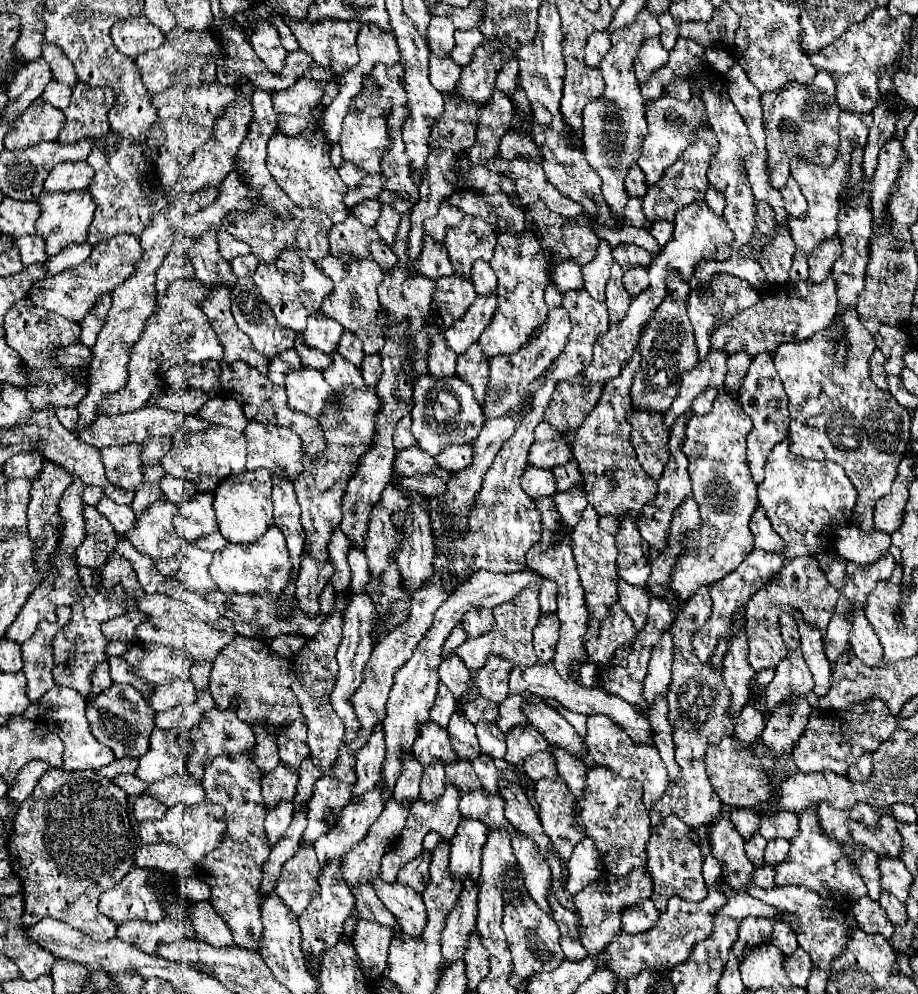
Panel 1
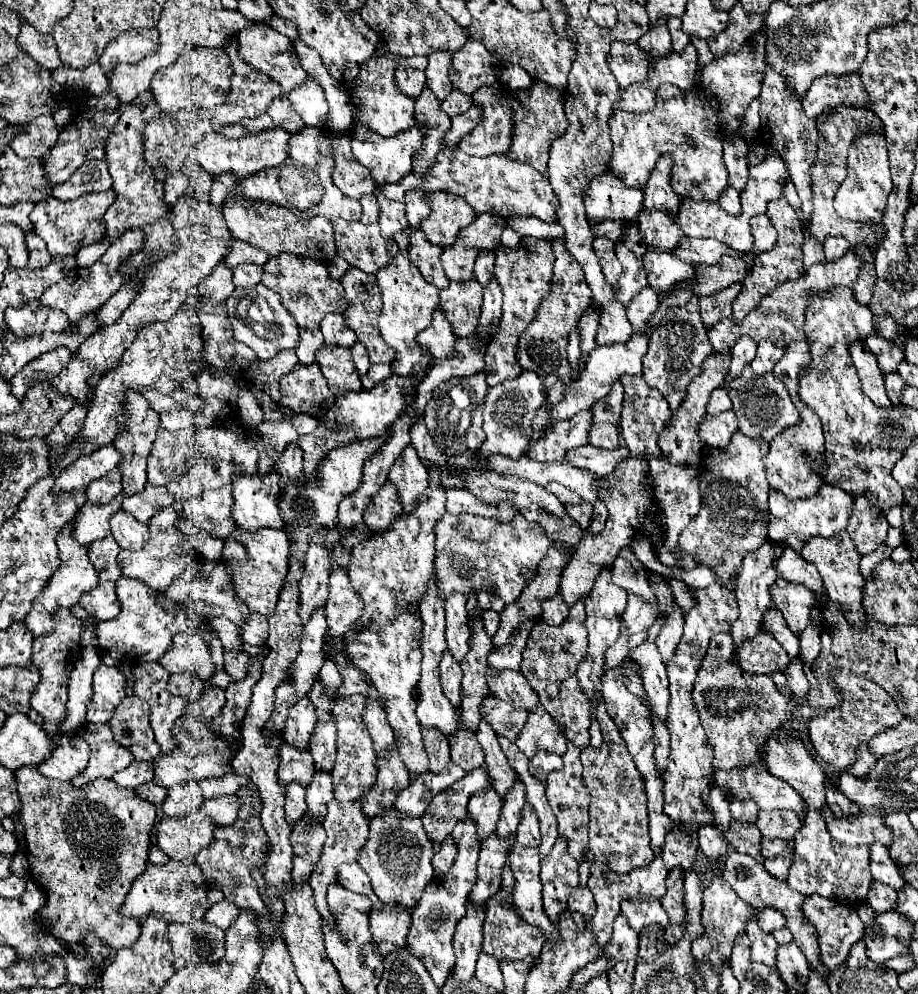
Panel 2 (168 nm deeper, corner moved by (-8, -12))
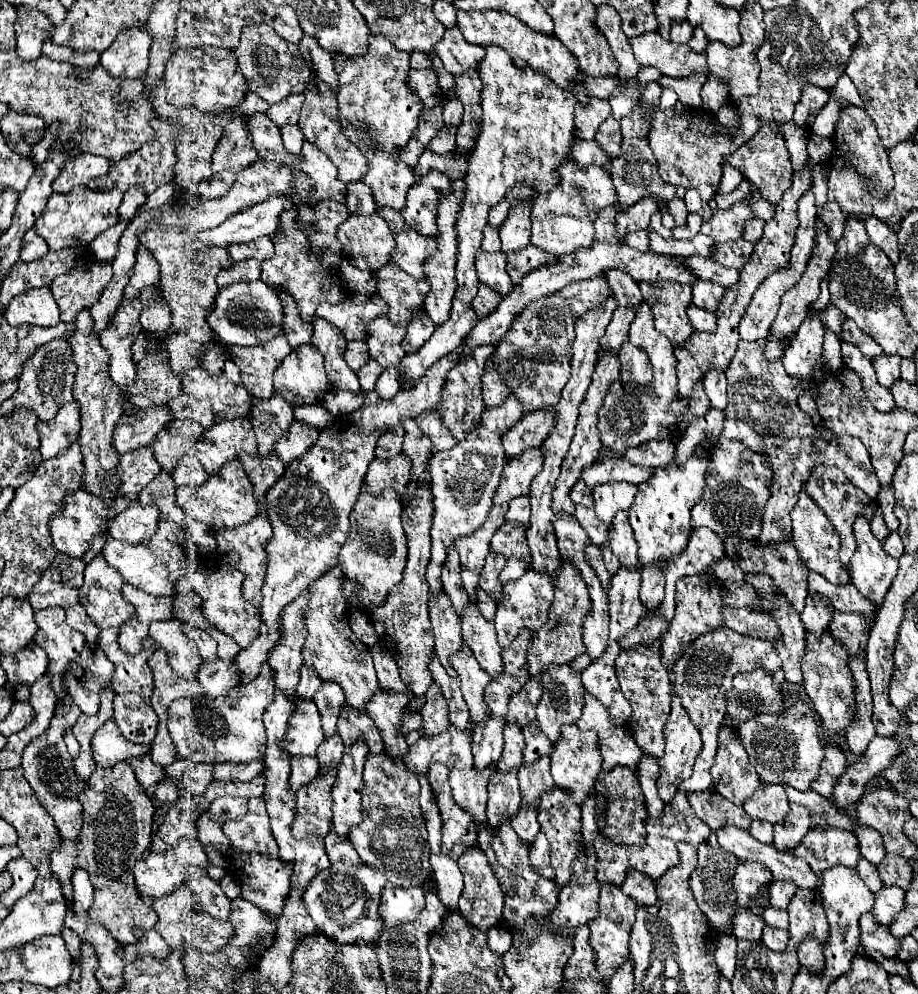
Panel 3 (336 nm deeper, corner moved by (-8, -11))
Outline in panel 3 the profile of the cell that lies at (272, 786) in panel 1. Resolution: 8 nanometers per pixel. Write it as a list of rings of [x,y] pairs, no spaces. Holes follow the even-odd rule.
[[[298,698],[284,736],[284,750],[288,750],[290,756],[314,756],[320,740],[324,740],[324,732],[318,706],[314,700]]]

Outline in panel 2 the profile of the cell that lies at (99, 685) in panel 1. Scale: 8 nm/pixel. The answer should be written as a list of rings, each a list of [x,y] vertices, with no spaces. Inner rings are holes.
[[[102,663],[94,671],[92,689],[94,695],[86,719],[90,723],[106,723],[112,717],[116,705],[126,697],[126,677],[118,667],[106,667]]]

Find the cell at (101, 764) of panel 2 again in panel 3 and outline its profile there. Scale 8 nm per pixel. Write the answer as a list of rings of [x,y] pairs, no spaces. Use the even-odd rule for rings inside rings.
[[[108,720],[108,724],[104,724],[102,728],[98,728],[92,740],[92,748],[96,766],[112,766],[120,760],[128,760],[132,756],[140,756],[150,750],[144,744],[132,744],[130,740],[124,740],[124,736],[118,732],[112,720]]]

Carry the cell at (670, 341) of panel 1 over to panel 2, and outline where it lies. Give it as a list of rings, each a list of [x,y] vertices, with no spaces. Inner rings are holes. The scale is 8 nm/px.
[[[692,297],[692,301],[688,301],[688,305],[680,309],[670,309],[668,317],[664,317],[664,325],[660,325],[656,333],[652,333],[648,353],[642,359],[642,365],[644,365],[642,377],[646,385],[650,389],[658,389],[664,395],[672,413],[676,413],[680,403],[686,399],[686,389],[692,383],[692,379],[700,375],[702,363],[706,361],[706,357],[712,355],[712,345],[700,321],[698,309],[700,309],[698,297]]]

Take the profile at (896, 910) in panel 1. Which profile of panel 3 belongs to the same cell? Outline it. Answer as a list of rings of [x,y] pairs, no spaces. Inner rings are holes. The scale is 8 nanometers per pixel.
[[[860,858],[860,860],[858,860],[858,866],[856,866],[856,872],[858,872],[860,878],[868,884],[868,888],[872,888],[874,894],[882,888],[880,878],[878,878],[878,872],[876,872],[876,866],[872,866],[868,860]]]

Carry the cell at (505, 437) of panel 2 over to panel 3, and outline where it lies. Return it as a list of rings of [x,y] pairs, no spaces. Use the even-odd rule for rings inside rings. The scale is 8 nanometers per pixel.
[[[510,396],[500,408],[486,408],[480,416],[478,426],[468,430],[464,442],[458,442],[456,448],[436,452],[430,460],[432,474],[432,494],[434,494],[434,524],[432,524],[432,558],[426,568],[426,578],[432,592],[442,588],[440,568],[444,564],[446,548],[454,544],[456,536],[474,532],[486,518],[492,508],[492,492],[500,482],[500,472],[506,466],[504,450],[500,448],[500,436],[522,418],[520,404]]]

